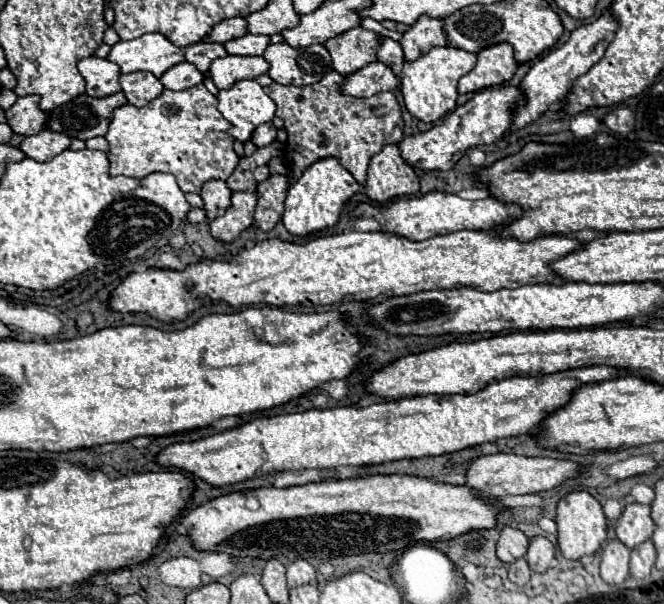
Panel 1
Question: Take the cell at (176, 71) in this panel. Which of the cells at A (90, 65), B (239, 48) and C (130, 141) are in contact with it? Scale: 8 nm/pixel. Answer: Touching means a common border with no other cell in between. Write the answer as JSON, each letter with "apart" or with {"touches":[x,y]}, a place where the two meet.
{"A":"apart","B":"apart","C":{"touches":[183,89]}}

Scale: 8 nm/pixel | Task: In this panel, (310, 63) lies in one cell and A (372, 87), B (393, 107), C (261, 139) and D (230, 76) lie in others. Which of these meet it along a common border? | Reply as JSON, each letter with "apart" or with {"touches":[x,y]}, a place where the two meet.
{"A":"apart","B":{"touches":[302,85]},"C":"apart","D":{"touches":[268,62]}}

